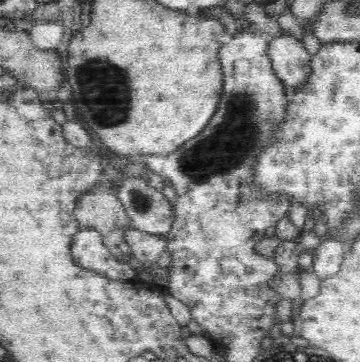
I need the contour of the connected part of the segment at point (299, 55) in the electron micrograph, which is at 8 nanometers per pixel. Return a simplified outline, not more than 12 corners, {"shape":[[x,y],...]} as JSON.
{"shape":[[282,34],[267,55],[286,90],[311,73],[311,54],[301,41]]}

